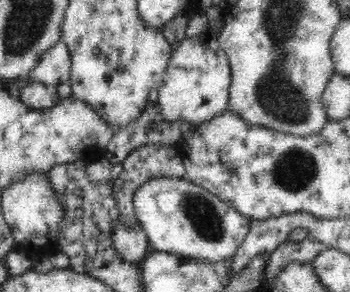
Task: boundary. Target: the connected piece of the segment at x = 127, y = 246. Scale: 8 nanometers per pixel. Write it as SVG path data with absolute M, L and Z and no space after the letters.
M121 219L116 223L117 228L113 228L113 247L123 259L139 264L149 254L149 241L145 232L138 224L137 227L127 227Z

